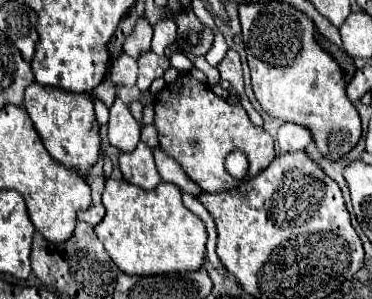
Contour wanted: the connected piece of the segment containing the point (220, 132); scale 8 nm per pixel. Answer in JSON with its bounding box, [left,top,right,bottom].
[153,72,275,192]

